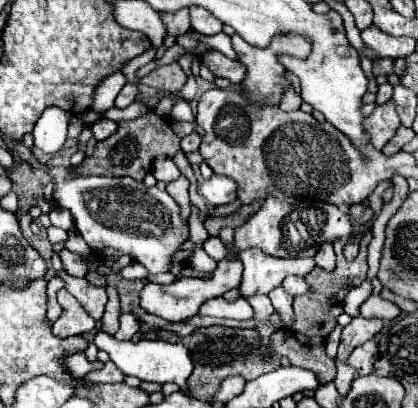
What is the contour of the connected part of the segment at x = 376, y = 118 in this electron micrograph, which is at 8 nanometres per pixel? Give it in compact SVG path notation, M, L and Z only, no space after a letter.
M386 102L382 106L376 106L376 110L362 122L366 126L366 132L370 134L370 142L376 150L382 150L384 144L392 138L392 134L400 126L400 118L396 114L396 106L392 102Z

